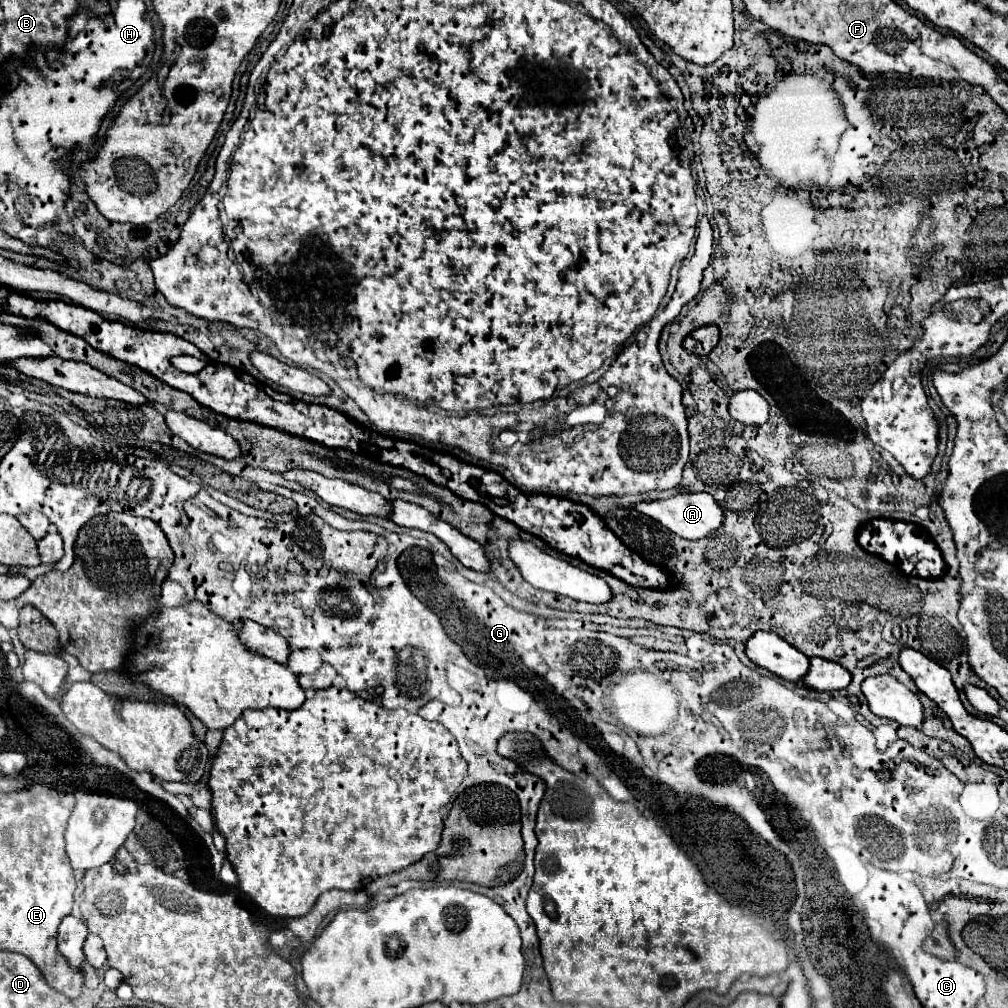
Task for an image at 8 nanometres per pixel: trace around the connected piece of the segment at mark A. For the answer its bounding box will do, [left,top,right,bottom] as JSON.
[637,492,725,540]

